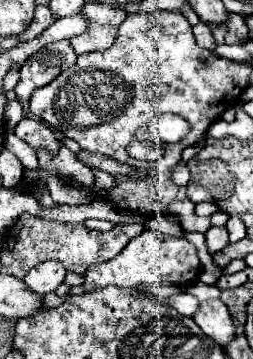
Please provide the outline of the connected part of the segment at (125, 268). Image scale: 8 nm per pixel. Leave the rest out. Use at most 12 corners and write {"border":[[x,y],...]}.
{"border":[[145,229],[91,265],[85,293],[117,285],[189,287],[199,257],[183,237]]}

